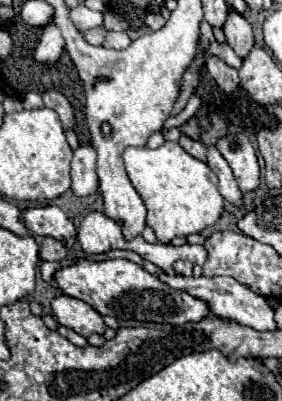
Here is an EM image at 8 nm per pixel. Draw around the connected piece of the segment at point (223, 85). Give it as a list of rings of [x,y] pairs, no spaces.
[[[210,56],[210,60],[206,62],[206,68],[208,68],[210,76],[218,82],[218,86],[220,86],[220,90],[224,94],[232,94],[232,92],[236,92],[240,88],[238,70],[224,64],[224,60],[220,60],[218,56]]]

